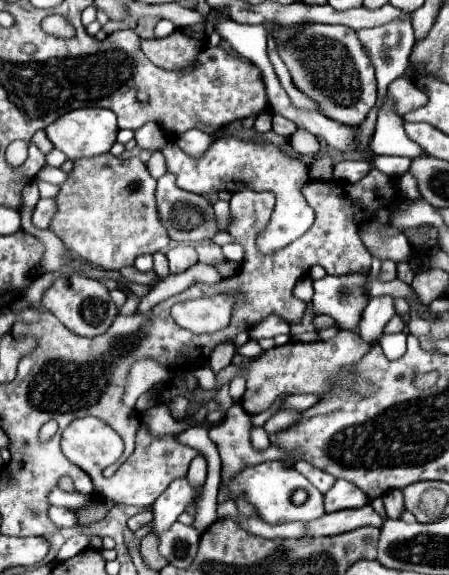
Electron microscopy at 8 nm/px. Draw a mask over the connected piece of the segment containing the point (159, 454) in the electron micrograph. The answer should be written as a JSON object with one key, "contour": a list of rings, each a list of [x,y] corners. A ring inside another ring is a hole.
{"contour":[[[141,422],[137,436],[135,436],[135,450],[133,454],[119,466],[119,470],[111,476],[93,476],[93,492],[105,500],[113,500],[119,504],[135,504],[135,506],[151,506],[159,494],[177,478],[187,474],[189,462],[197,456],[203,456],[199,450],[183,446],[177,440],[177,434],[163,434],[155,436],[145,422]]]}

